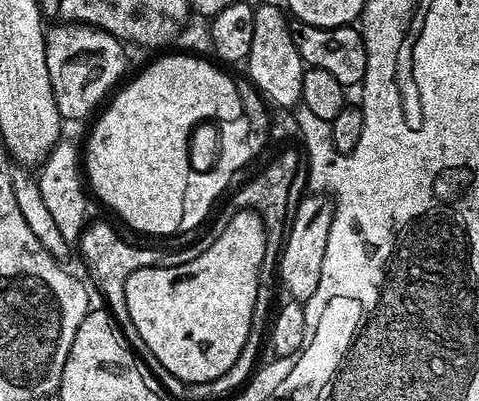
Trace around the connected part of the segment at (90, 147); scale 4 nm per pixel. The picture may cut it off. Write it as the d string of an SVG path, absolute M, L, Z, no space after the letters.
M195 53L178 54L163 55L153 60L140 75L132 74L98 112L87 139L87 151L85 147L85 179L94 198L96 195L109 210L116 211L133 230L144 231L147 235L171 235L179 231L185 183L192 171L190 137L196 124L241 116L237 82L222 71L222 66Z

